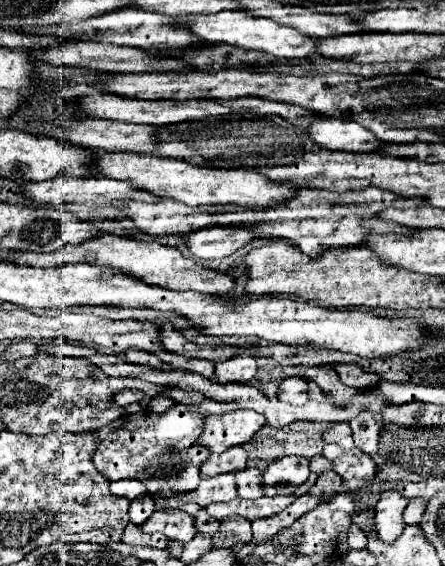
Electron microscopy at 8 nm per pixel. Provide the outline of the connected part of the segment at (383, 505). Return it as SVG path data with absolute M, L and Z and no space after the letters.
M389 491L381 495L381 501L375 507L375 527L377 537L383 543L395 543L395 539L401 535L405 521L403 521L403 509L407 507L407 499L403 499L399 493Z

